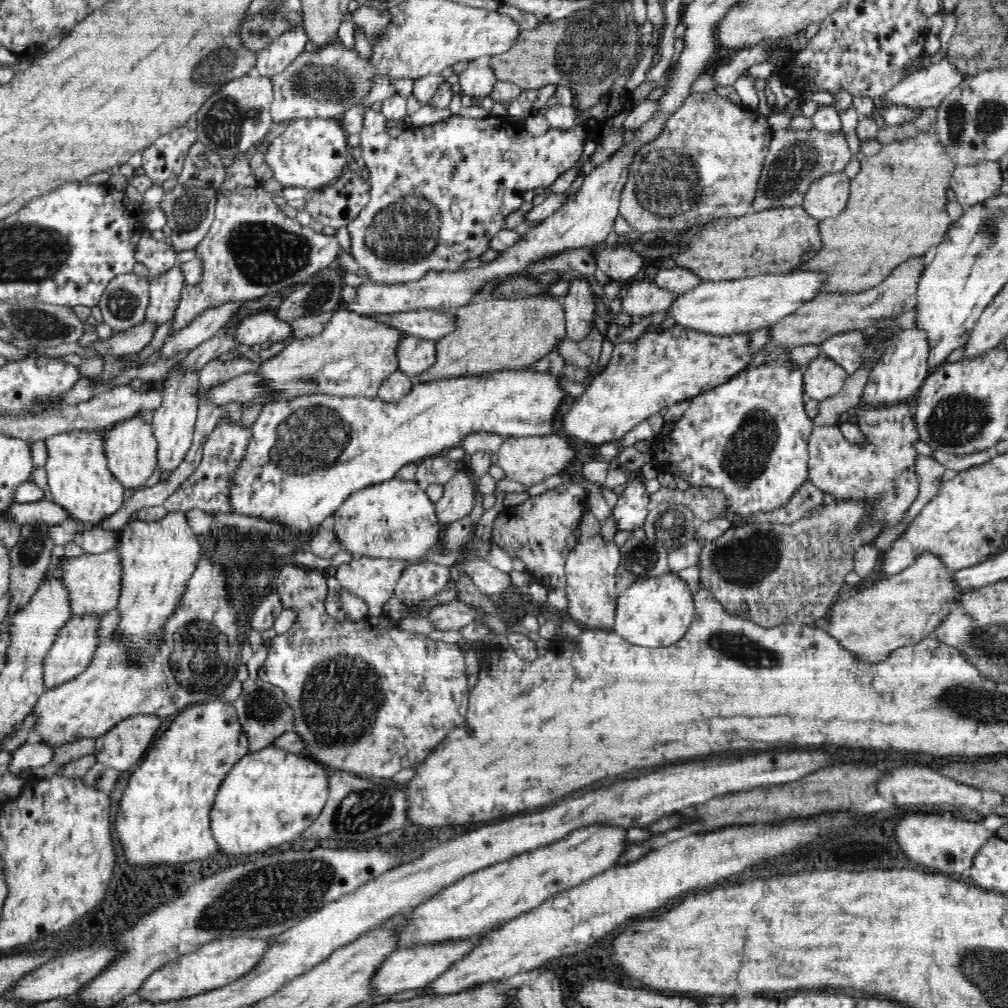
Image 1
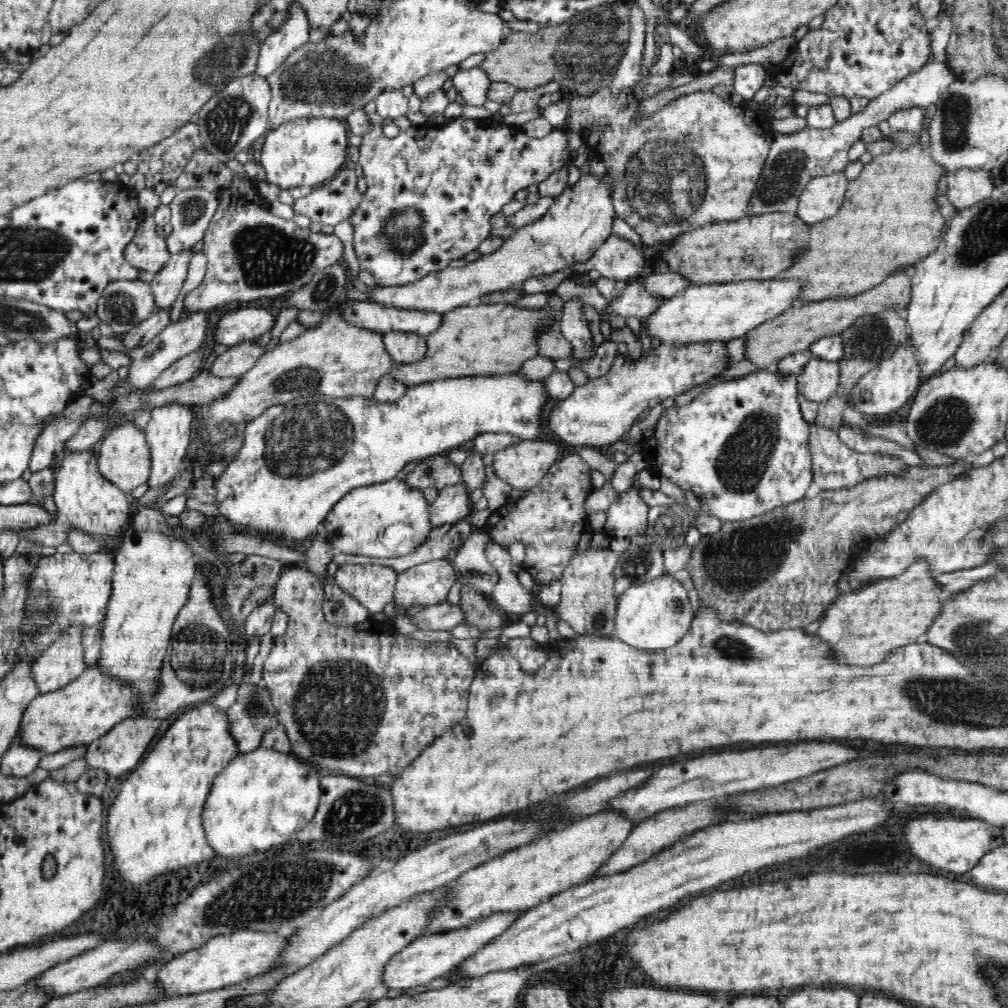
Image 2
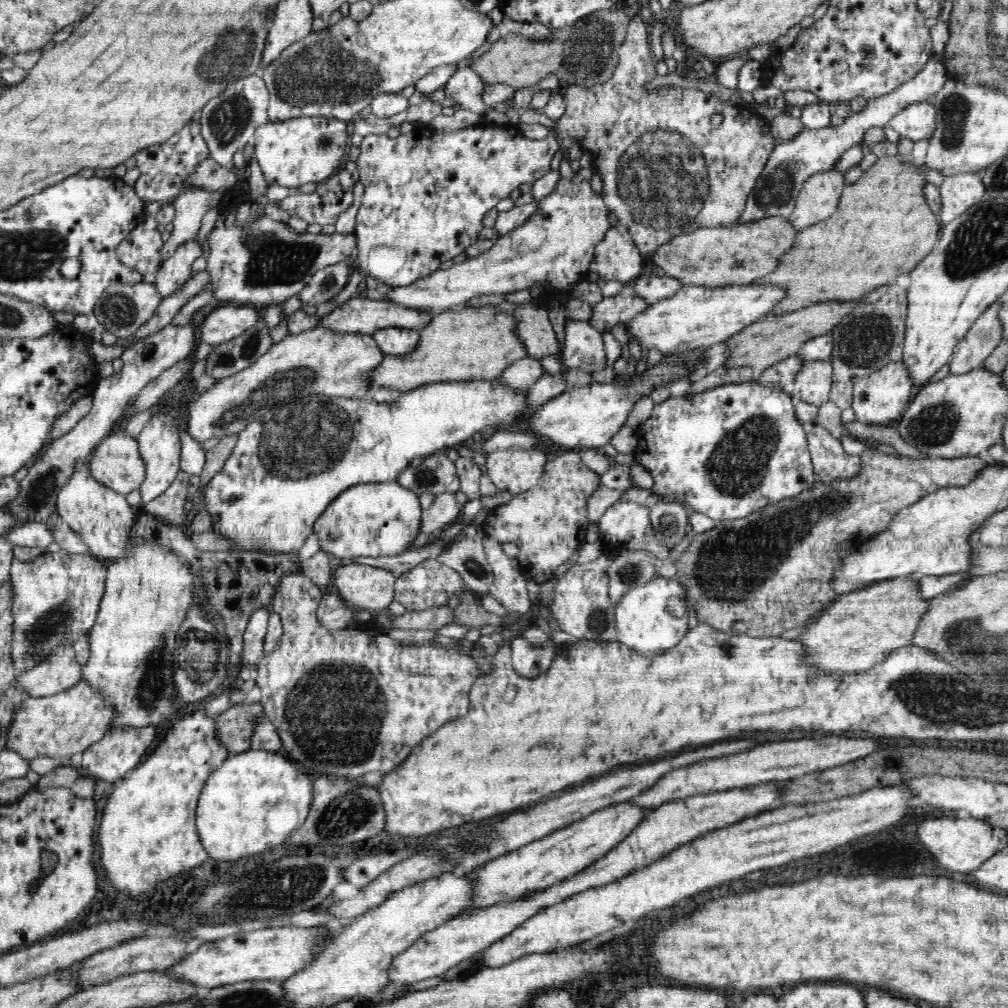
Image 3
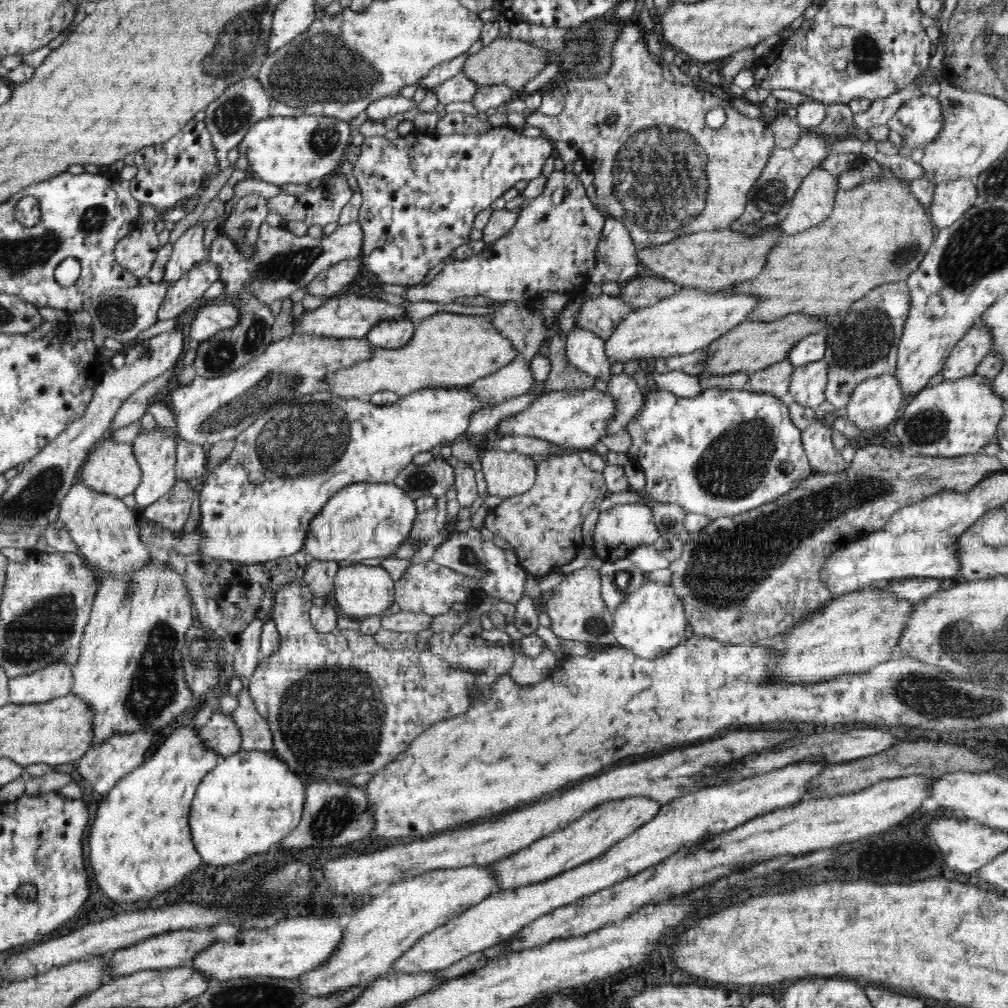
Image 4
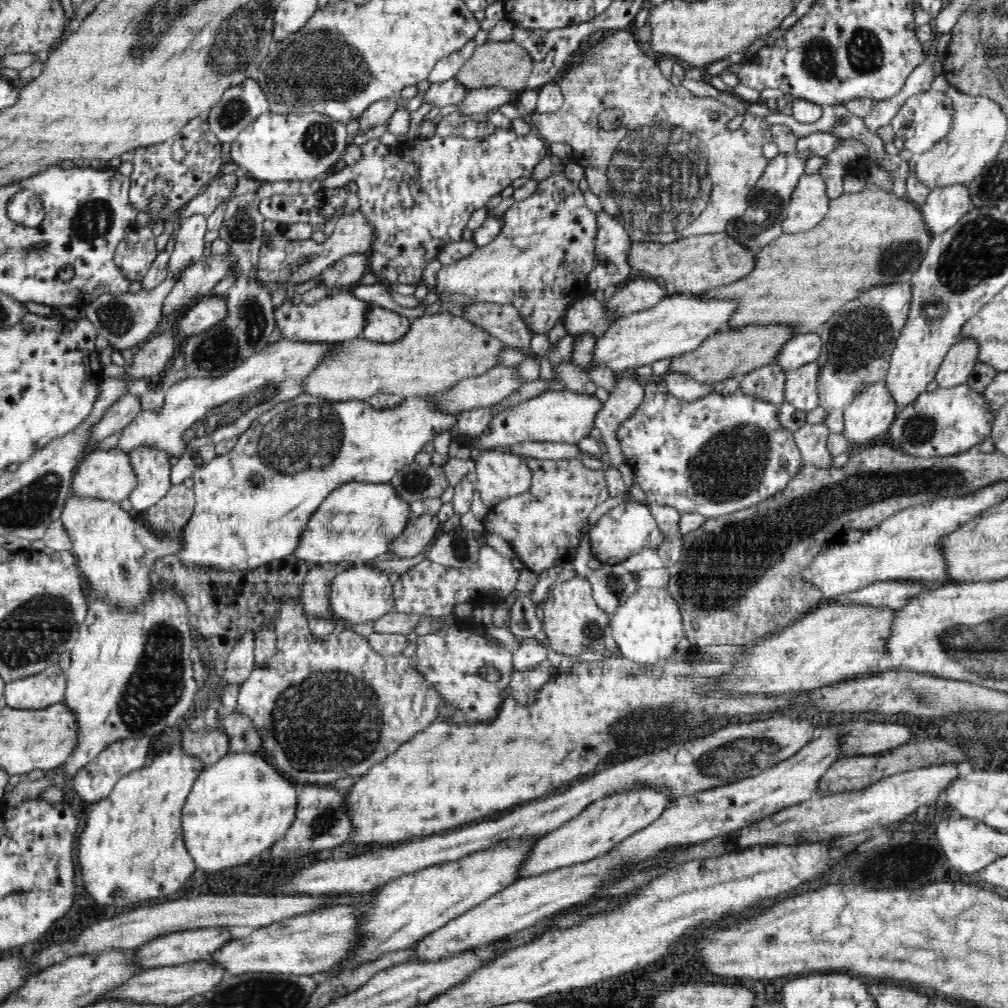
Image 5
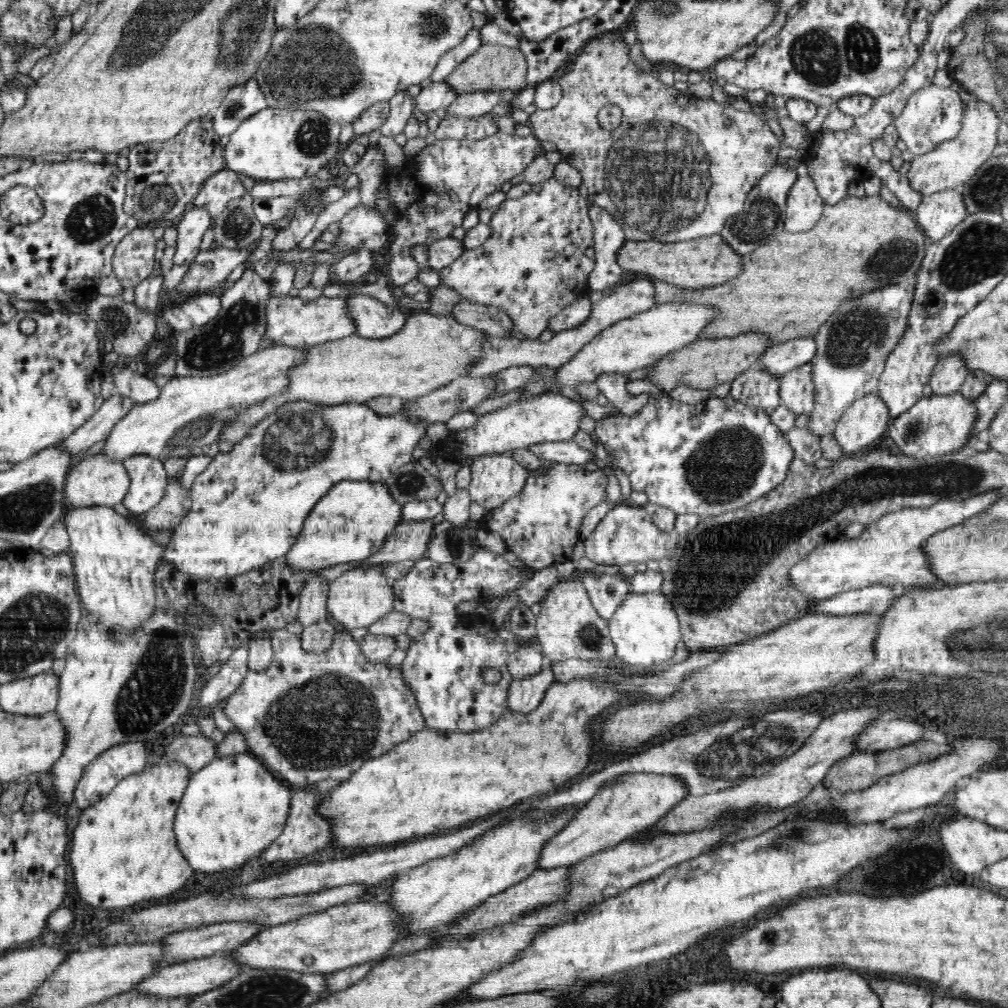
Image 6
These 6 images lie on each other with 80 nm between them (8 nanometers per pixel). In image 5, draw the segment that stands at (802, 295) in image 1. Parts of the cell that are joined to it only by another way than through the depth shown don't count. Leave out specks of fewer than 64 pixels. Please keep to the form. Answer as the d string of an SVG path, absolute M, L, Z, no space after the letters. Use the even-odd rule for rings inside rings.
M676 294L660 300L653 308L642 310L616 320L596 339L592 352L595 366L605 366L616 372L640 368L653 362L680 357L702 346L708 337L725 330L738 302L722 299L700 299L697 294Z

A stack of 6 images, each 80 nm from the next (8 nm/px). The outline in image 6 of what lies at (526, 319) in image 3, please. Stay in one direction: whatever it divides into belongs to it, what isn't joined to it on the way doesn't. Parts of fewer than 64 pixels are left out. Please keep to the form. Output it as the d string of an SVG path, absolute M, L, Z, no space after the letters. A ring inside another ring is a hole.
M467 300L454 306L452 317L460 324L478 329L493 337L510 338L510 332L516 328L510 321L510 317L506 313L502 313L500 309L471 304Z

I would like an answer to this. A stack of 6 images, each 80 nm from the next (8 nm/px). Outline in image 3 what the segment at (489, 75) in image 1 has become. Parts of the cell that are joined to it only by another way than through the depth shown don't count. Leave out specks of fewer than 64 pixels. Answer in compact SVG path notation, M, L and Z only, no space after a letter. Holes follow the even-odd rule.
M459 65L445 86L445 96L461 104L462 108L468 108L481 116L488 112L482 100L486 83L469 66Z

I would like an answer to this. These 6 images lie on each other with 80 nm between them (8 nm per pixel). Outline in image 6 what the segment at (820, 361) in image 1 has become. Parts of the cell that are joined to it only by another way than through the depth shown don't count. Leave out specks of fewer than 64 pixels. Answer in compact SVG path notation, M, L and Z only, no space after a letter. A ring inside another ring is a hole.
M803 364L779 379L780 405L786 406L796 417L810 415L814 410L814 381L812 365Z

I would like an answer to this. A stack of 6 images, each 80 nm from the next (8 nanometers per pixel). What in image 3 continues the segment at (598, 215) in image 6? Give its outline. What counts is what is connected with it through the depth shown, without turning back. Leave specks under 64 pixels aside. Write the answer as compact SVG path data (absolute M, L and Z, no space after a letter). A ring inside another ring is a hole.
M622 223L611 226L595 246L589 270L596 272L598 279L606 281L627 283L632 278L641 277L642 252Z

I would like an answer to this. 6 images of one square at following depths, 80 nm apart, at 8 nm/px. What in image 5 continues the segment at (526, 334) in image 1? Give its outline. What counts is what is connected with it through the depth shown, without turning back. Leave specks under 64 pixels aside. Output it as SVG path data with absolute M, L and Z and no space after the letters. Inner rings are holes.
M447 312L430 316L423 315L411 320L409 331L398 342L379 344L360 337L340 343L338 352L334 352L332 356L326 356L318 367L306 375L301 382L301 388L303 388L304 395L322 397L332 402L366 401L372 395L386 392L402 399L414 398L414 396L433 396L447 391L457 382L480 376L498 365L500 352L504 346L506 344L498 338L476 327L474 323L466 321L462 316L450 315Z

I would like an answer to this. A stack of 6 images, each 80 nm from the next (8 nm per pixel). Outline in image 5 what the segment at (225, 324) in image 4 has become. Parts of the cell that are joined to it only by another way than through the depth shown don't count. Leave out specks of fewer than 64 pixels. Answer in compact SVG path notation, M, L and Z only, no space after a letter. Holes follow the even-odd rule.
M207 295L196 301L182 316L178 316L178 327L183 336L199 335L218 324L226 318L228 307L224 297Z

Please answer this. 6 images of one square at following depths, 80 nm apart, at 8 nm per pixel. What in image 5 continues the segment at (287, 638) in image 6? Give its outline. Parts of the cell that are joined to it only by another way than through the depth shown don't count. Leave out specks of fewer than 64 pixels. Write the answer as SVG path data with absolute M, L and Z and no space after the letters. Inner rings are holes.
M290 598L290 604L282 604L280 606L280 614L276 618L276 638L277 649L274 656L270 658L265 665L254 665L254 670L250 676L239 685L237 710L241 714L245 714L260 731L262 744L260 753L266 760L273 764L276 771L282 772L282 775L290 780L295 781L299 786L302 784L310 784L310 782L324 782L324 774L322 772L334 772L336 778L342 774L344 777L357 778L362 774L366 774L376 763L384 762L386 758L390 758L399 746L408 742L415 734L422 732L427 726L430 726L437 718L437 710L443 705L443 700L437 694L437 686L434 686L426 680L421 672L414 669L411 657L404 657L399 654L378 654L370 646L367 637L362 637L354 631L346 628L334 628L332 634L328 634L323 638L318 638L310 632L308 617L303 611L303 604L295 598Z

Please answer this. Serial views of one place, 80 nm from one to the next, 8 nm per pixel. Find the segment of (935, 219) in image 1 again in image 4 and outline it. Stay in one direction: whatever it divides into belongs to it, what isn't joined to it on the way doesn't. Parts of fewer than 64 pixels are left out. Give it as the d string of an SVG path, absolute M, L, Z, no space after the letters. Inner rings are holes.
M882 168L883 173L879 181L864 180L857 187L853 189L841 190L839 189L835 196L834 208L829 214L826 220L820 222L816 226L805 230L804 232L793 234L793 235L782 235L777 243L769 250L764 263L763 269L760 274L752 280L746 282L736 283L730 289L731 293L741 294L748 293L748 295L754 295L758 297L758 306L752 310L752 314L748 316L748 321L751 322L773 322L779 319L785 318L790 314L798 315L810 315L813 319L829 318L838 315L840 312L846 312L848 307L858 301L858 298L862 298L862 292L868 292L880 284L888 283L900 283L906 282L910 277L910 274L920 266L922 259L926 256L929 246L933 245L934 239L936 238L937 228L932 224L931 218L929 217L929 211L924 205L922 205L918 199L914 197L912 191L910 191L910 182L902 183L888 169Z

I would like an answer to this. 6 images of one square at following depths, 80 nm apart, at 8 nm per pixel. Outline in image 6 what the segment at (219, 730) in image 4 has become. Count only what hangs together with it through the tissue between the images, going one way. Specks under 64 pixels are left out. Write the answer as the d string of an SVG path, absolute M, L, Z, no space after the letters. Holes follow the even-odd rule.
M202 733L196 736L174 734L163 753L168 763L184 764L190 773L198 773L204 766L214 762L217 756L217 744Z

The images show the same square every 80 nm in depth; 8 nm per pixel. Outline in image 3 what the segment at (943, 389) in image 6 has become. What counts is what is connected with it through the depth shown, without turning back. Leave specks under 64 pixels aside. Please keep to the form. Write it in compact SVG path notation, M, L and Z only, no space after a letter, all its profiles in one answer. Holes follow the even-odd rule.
M1004 301L992 304L970 327L952 353L949 369L952 374L966 374L970 370L982 367L984 360L1002 342L1002 322L998 319L998 310Z

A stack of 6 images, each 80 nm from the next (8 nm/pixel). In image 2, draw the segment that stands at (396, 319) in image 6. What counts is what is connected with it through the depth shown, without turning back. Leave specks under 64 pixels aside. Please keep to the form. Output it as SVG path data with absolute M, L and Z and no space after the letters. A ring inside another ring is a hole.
M390 331L383 333L384 347L395 363L413 363L426 358L426 337L416 333Z

